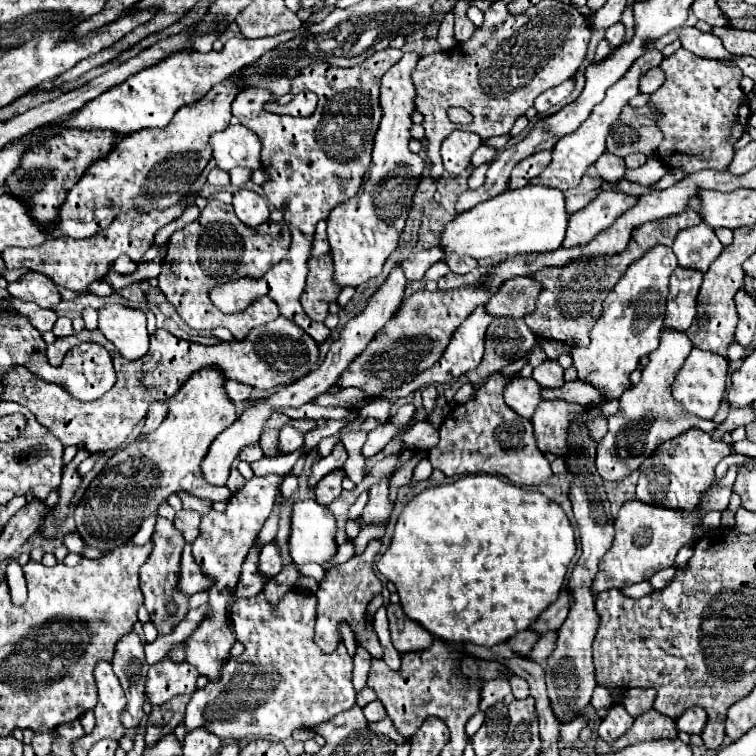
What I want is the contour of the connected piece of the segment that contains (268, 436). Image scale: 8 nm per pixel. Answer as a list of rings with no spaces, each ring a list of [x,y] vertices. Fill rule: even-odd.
[[[266,428],[266,430],[264,430],[262,442],[260,442],[264,456],[268,456],[268,458],[280,456],[280,452],[278,452],[278,434],[280,434],[280,432],[278,432],[278,430],[272,430],[272,428]]]

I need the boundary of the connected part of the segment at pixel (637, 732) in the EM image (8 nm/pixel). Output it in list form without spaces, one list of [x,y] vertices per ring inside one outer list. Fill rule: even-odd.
[[[648,710],[644,714],[640,714],[632,728],[622,734],[614,744],[608,744],[598,738],[595,746],[597,754],[612,754],[618,752],[622,748],[626,748],[628,744],[636,744],[636,742],[644,742],[644,740],[658,740],[658,738],[678,738],[678,730],[674,726],[674,720],[656,712],[656,710]]]

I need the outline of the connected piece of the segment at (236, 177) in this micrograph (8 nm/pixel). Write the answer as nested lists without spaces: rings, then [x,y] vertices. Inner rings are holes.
[[[234,168],[234,170],[230,170],[230,184],[234,188],[240,188],[248,180],[250,180],[250,170],[248,168]]]

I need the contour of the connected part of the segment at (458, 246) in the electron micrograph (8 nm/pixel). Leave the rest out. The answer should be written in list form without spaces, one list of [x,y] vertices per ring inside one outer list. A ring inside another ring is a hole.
[[[524,186],[518,190],[506,190],[492,200],[480,202],[474,208],[460,212],[452,222],[444,226],[440,234],[440,250],[444,256],[470,256],[504,260],[508,256],[528,252],[550,252],[560,248],[568,224],[564,208],[564,196],[556,188],[546,186]]]

